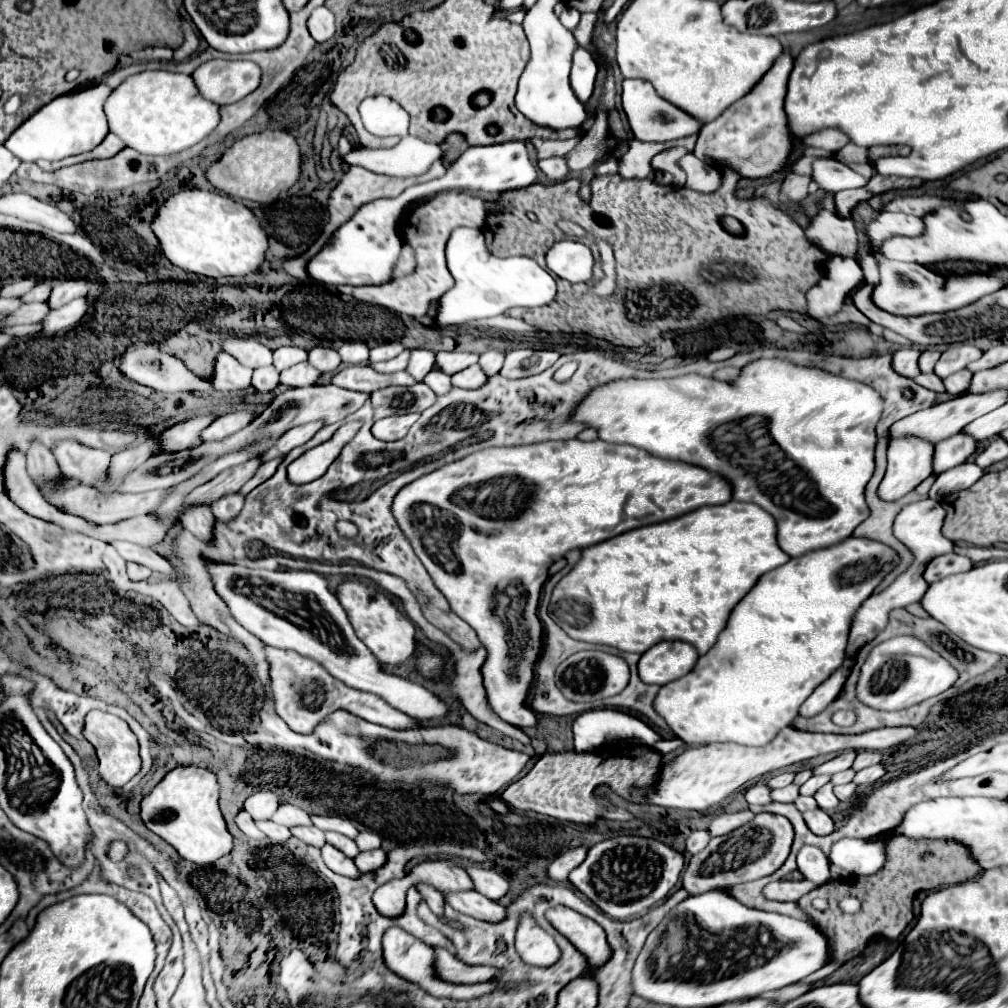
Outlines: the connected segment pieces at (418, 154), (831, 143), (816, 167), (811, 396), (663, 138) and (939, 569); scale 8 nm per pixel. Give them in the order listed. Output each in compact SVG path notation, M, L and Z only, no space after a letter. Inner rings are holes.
M405 136L395 148L353 148L343 158L349 166L363 166L375 174L387 174L395 178L413 178L425 174L433 160L441 154L437 144L425 142L415 136Z
M837 128L821 130L821 132L815 132L815 134L807 136L807 138L803 138L803 144L825 148L829 152L839 152L847 142L849 142L849 138L841 130L837 130Z
M815 161L812 169L813 180L825 192L859 188L869 182L867 178L858 173L856 173L855 181L855 171L839 161Z
M771 358L771 360L755 360L751 364L747 364L739 378L735 382L713 382L709 378L701 378L697 374L687 374L687 376L677 376L677 378L667 378L667 380L617 380L617 382L609 382L605 386L595 388L573 412L573 418L577 422L587 422L587 426L597 426L599 428L599 438L611 444L629 444L635 448L643 448L653 456L665 458L665 460L677 460L677 462L687 462L699 468L705 468L709 472L719 474L721 478L725 478L731 488L733 488L733 500L739 502L753 502L757 506L761 506L763 510L767 510L775 520L777 520L777 540L783 552L787 552L789 556L803 556L809 554L813 550L819 548L827 548L833 546L845 538L851 536L851 532L869 516L869 506L865 502L863 490L867 486L867 482L873 476L873 450L875 450L875 426L881 418L881 410L883 410L883 400L881 396L857 382L857 380L849 380L843 376L835 376L817 368L805 368L805 366L797 366L793 362L787 360L779 360L779 358Z
M623 80L623 106L625 114L629 118L631 130L637 140L643 142L669 142L669 140L679 140L685 136L699 134L701 126L697 118L691 118L691 114L679 110L675 104L659 98L651 82L647 80Z
M947 554L947 556L937 556L925 570L925 580L931 584L931 582L937 582L945 576L951 576L951 574L959 574L959 572L967 572L973 568L973 562L967 558L967 556L961 556L961 554Z

